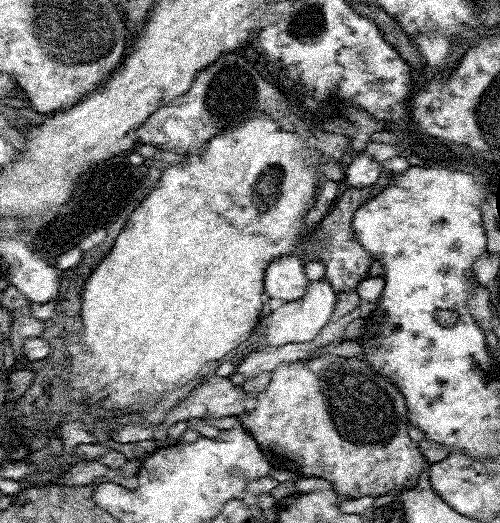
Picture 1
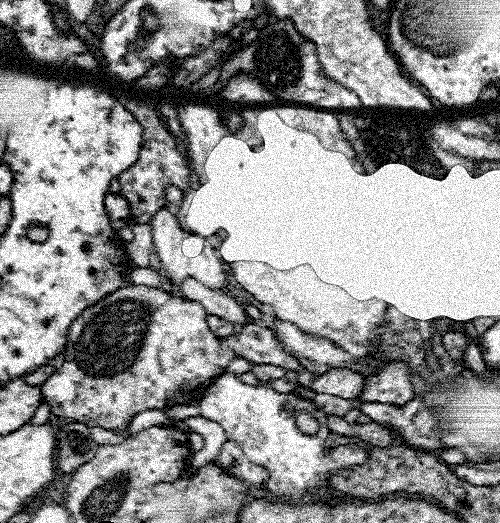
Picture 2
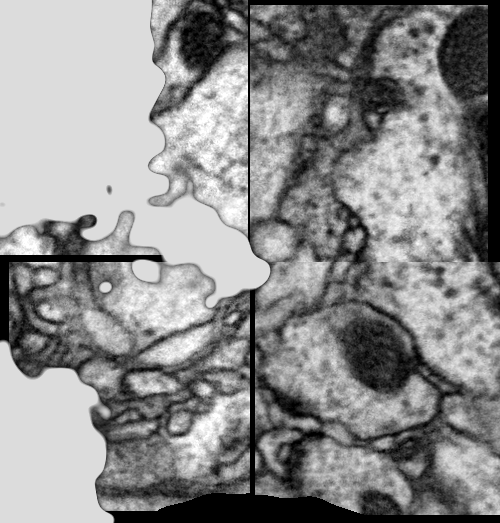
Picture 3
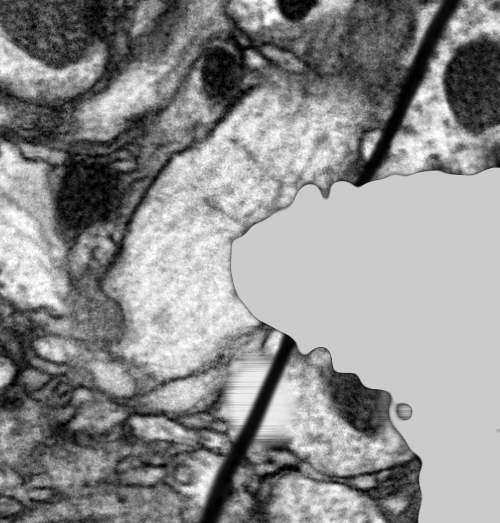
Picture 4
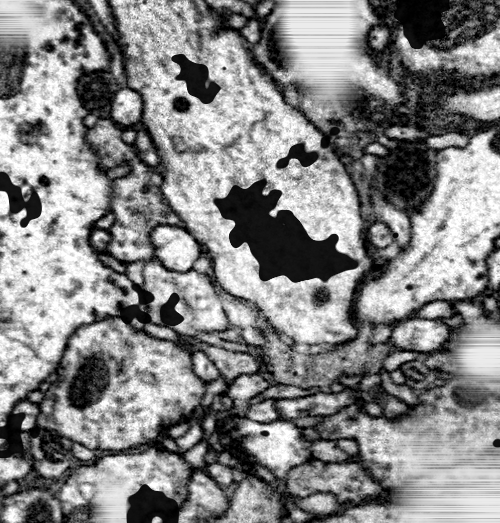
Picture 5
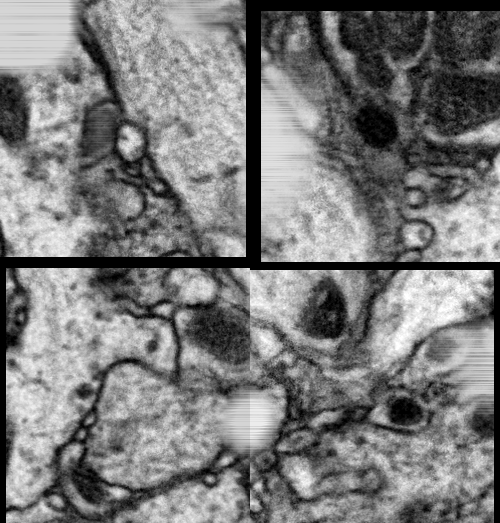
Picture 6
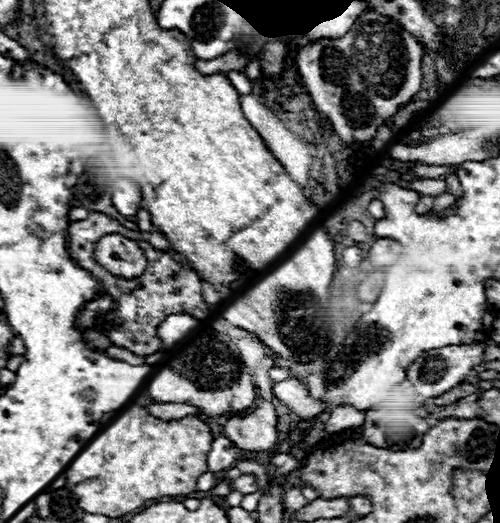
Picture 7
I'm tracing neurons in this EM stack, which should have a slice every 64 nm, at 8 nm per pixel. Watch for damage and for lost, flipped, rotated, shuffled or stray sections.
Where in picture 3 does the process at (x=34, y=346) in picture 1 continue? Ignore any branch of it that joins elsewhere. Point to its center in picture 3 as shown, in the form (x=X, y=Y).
(x=49, y=310)

